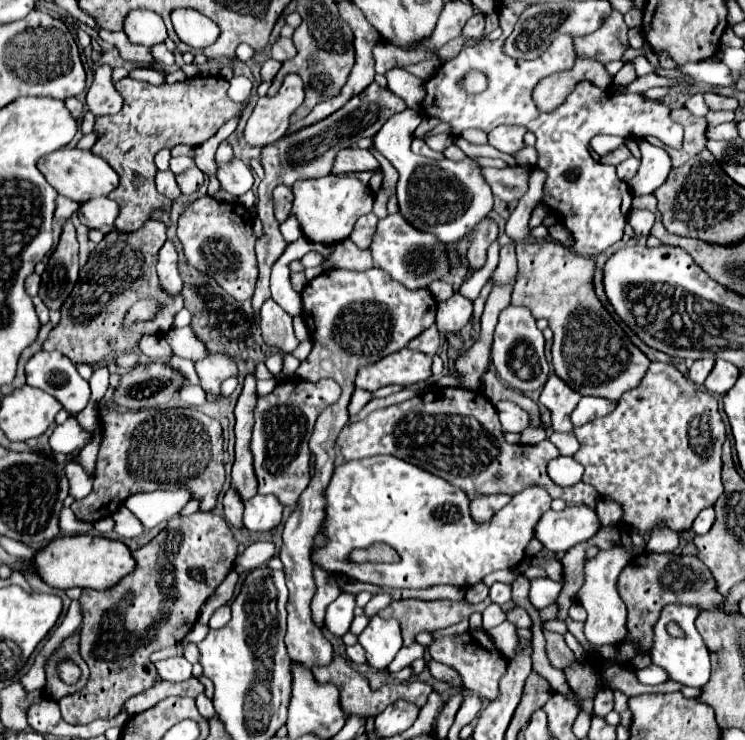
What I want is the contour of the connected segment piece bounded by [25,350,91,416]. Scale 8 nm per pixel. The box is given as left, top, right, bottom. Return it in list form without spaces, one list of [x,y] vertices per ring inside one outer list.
[[[37,352],[25,364],[27,384],[35,386],[63,404],[69,414],[79,414],[91,398],[89,384],[79,376],[75,364],[61,352]]]

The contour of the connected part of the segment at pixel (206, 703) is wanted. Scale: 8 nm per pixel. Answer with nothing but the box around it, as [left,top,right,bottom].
[195,694,215,720]

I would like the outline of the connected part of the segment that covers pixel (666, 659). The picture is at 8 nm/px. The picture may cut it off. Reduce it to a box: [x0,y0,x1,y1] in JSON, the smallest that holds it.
[651,604,711,688]

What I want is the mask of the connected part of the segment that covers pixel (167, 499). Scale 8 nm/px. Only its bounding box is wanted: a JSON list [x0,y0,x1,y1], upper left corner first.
[125,488,191,528]

